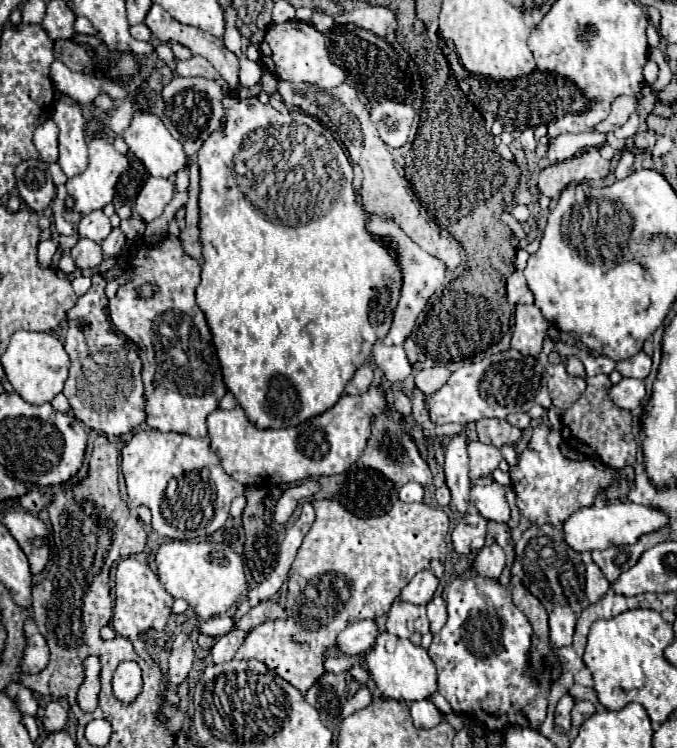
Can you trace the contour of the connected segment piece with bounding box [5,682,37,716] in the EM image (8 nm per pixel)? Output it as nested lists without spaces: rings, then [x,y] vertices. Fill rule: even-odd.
[[[9,684],[7,688],[5,688],[5,692],[9,692],[9,696],[13,696],[13,700],[17,700],[17,706],[21,708],[21,710],[27,710],[27,714],[35,714],[37,712],[37,698],[33,696],[33,692],[31,690],[27,690],[27,688],[21,688],[21,684]]]

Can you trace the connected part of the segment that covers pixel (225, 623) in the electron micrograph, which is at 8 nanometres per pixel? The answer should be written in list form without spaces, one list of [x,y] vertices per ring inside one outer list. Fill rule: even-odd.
[[[221,615],[202,621],[198,625],[200,633],[210,636],[222,636],[234,630],[237,622],[230,616]]]

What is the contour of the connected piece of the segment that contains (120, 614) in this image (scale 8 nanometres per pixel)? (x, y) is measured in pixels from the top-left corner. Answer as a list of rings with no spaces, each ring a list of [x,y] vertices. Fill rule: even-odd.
[[[127,558],[121,560],[115,572],[115,614],[113,614],[113,630],[119,636],[125,638],[135,638],[139,636],[143,630],[163,630],[167,624],[167,618],[171,614],[171,604],[173,604],[173,596],[169,596],[169,592],[163,588],[163,584],[159,582],[157,574],[147,566],[141,564],[135,558]]]

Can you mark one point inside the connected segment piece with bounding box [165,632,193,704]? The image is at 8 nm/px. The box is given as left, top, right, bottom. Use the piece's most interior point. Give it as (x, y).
(179, 663)

